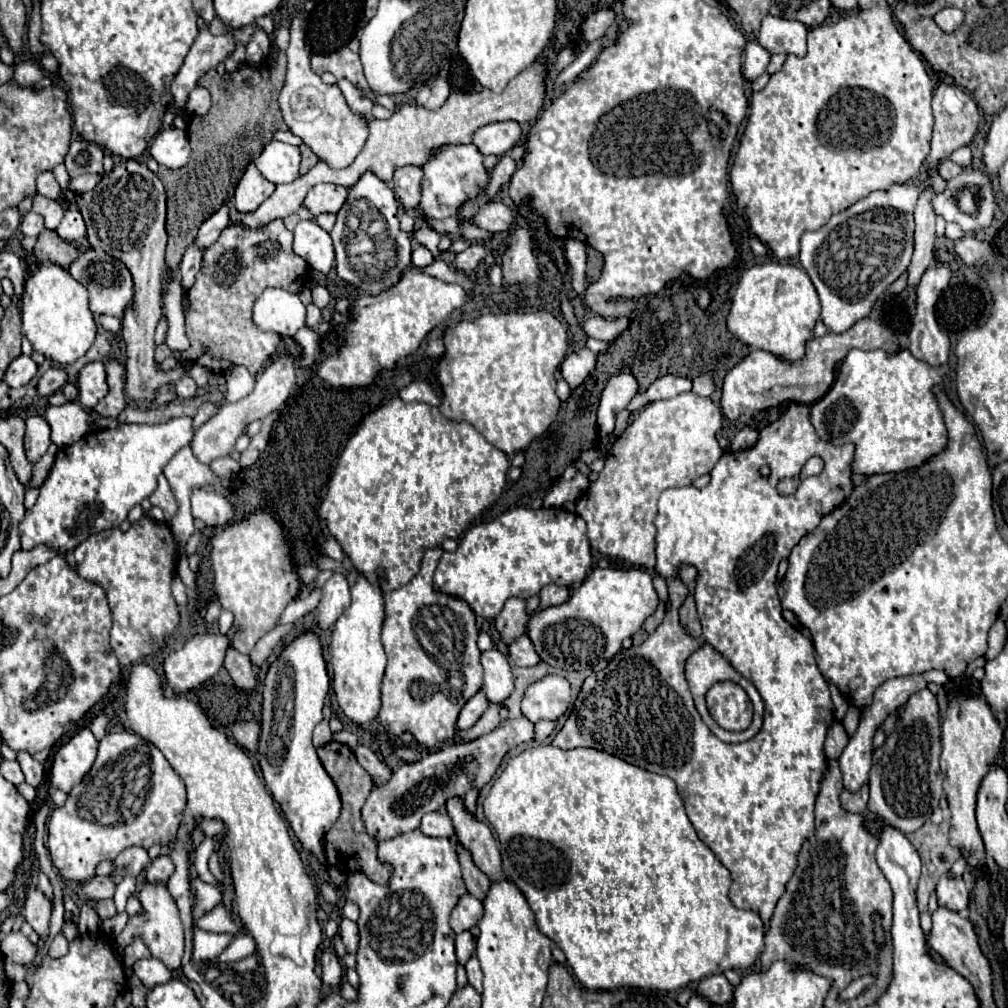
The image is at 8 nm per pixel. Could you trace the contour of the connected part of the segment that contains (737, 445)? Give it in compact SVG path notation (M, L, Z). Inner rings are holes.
M744 428L744 430L740 430L740 432L734 436L734 440L732 440L732 450L746 450L746 448L754 446L756 440L758 440L758 430L754 430L754 428Z

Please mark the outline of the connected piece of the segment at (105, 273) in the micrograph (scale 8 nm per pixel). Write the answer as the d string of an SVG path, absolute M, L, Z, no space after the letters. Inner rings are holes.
M84 250L84 256L80 256L80 260L76 260L76 264L70 266L68 270L82 286L86 286L88 294L90 294L90 310L94 314L110 314L116 318L124 316L124 310L132 304L132 296L134 296L134 282L132 282L132 274L128 272L128 268L108 256L106 252L100 250Z

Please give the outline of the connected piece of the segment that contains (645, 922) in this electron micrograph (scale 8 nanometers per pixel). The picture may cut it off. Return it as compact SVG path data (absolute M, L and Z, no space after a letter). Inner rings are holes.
M544 744L528 748L508 762L506 770L494 782L490 794L484 800L484 814L488 822L494 826L500 840L504 874L510 876L510 880L524 892L530 910L534 912L538 930L564 950L568 966L572 968L578 982L588 990L612 990L630 986L672 992L686 988L688 984L698 982L706 976L722 974L724 970L748 970L764 952L764 924L760 920L760 914L752 910L738 910L730 902L730 872L716 860L716 856L712 856L712 850L696 836L686 816L682 798L676 792L676 784L668 776L652 774L594 748L560 750L552 744Z

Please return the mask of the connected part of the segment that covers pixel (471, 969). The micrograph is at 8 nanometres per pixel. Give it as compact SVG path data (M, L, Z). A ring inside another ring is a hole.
M472 956L468 962L466 962L466 976L468 976L468 982L476 988L476 992L482 992L482 970L480 970L480 962L476 956Z

